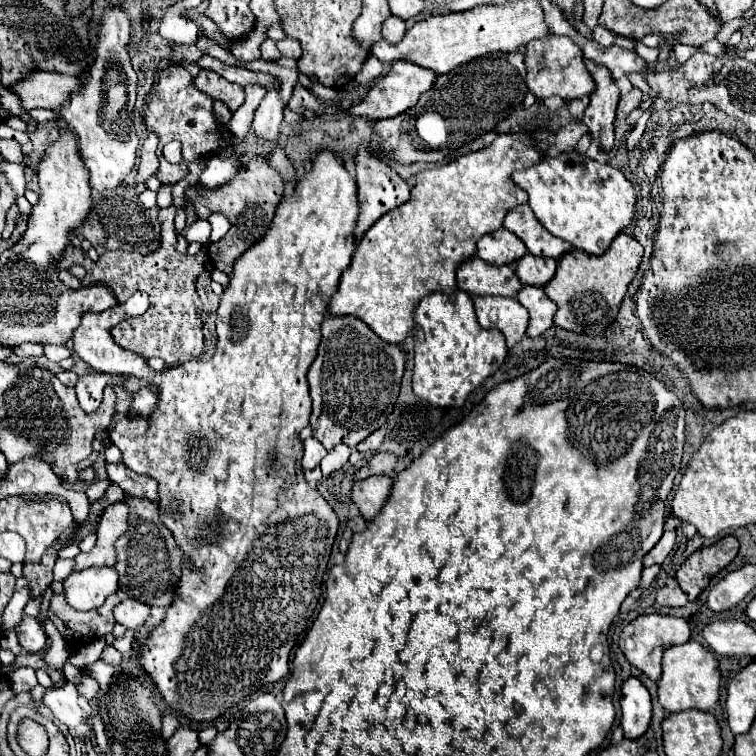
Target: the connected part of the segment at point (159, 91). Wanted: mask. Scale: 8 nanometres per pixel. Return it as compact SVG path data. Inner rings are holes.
M170 65L168 69L164 69L160 73L160 81L148 93L146 105L142 107L140 113L144 115L146 125L152 131L156 131L160 137L160 143L158 143L158 159L160 159L158 179L162 183L176 183L176 181L184 179L188 173L186 161L194 161L202 155L214 155L222 147L230 145L230 131L222 123L216 125L214 113L212 113L212 103L214 101L208 95L204 95L202 91L198 91L192 85L192 75L182 65ZM174 139L182 143L184 163L180 163L180 165L170 165L162 155L162 147Z

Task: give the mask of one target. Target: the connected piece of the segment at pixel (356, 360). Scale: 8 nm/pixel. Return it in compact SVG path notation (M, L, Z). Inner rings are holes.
M326 317L322 343L308 371L312 415L310 427L326 451L336 443L356 447L372 431L380 429L396 403L404 373L404 355L398 345L382 341L366 323L356 317Z

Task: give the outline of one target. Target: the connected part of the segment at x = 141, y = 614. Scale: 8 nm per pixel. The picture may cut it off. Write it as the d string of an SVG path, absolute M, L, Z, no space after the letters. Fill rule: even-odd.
M124 599L116 609L114 617L118 623L122 623L126 629L138 629L146 623L150 617L150 605L144 605L136 599Z

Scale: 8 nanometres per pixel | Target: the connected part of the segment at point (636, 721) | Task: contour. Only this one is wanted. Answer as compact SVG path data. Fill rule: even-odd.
M630 677L622 685L622 729L624 737L628 739L638 739L646 733L650 719L652 719L652 703L650 703L650 693L642 685L638 677Z

